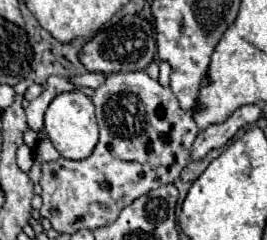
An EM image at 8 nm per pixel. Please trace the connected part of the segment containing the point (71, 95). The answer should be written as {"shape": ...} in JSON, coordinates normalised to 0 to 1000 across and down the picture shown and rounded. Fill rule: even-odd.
{"shape":[[[296,375],[213,392],[169,467],[169,558],[191,575],[191,592],[228,633],[236,658],[266,658],[266,667],[326,658],[348,633],[371,575],[371,533],[363,533],[356,450],[341,408],[326,408]]]}

